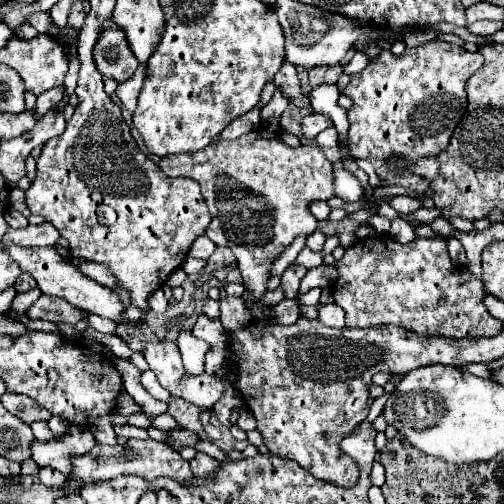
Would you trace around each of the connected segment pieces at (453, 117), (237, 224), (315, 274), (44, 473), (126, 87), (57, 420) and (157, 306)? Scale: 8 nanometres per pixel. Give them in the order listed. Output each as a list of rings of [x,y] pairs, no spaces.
[[[440,40],[406,48],[400,56],[382,50],[362,72],[352,74],[350,84],[344,88],[344,94],[354,102],[348,110],[350,154],[372,162],[382,180],[382,188],[402,186],[416,194],[424,194],[428,190],[428,180],[410,172],[390,172],[386,158],[404,156],[406,160],[416,160],[442,152],[466,112],[466,80],[482,66],[482,62],[484,58],[478,52],[468,52],[458,44]]]
[[[264,126],[236,138],[236,140],[220,140],[202,148],[200,152],[182,152],[176,156],[162,158],[162,172],[166,176],[186,176],[200,184],[202,196],[208,204],[212,222],[206,228],[206,236],[218,244],[228,246],[236,258],[242,278],[256,300],[266,294],[268,270],[272,260],[284,252],[292,244],[296,236],[312,234],[316,230],[316,220],[310,214],[310,202],[328,200],[334,196],[332,190],[332,164],[326,160],[320,148],[292,148],[282,140],[284,130],[268,132]]]
[[[322,264],[322,266],[318,266],[318,268],[310,268],[310,270],[306,272],[306,276],[302,278],[300,292],[298,292],[296,300],[300,300],[300,296],[302,296],[304,292],[308,292],[310,288],[314,288],[314,286],[320,286],[320,288],[332,286],[332,284],[336,282],[336,278],[338,278],[338,270],[336,270],[334,264],[330,264],[330,266]]]
[[[42,466],[40,472],[38,472],[38,476],[40,476],[40,482],[42,482],[42,484],[48,484],[48,486],[58,486],[60,482],[66,480],[60,470],[54,470],[54,468],[50,468],[50,466]]]
[[[140,64],[138,70],[134,72],[134,76],[132,76],[130,80],[126,80],[124,84],[120,84],[118,90],[116,90],[120,102],[122,102],[130,112],[134,112],[134,108],[136,108],[136,100],[138,100],[138,92],[140,92],[140,88],[142,88],[144,76],[146,76],[146,66]]]
[[[52,416],[52,420],[48,420],[48,428],[52,430],[52,434],[54,434],[56,440],[60,440],[60,438],[64,436],[64,426],[66,426],[66,422],[68,422],[68,420],[64,420],[64,418],[60,418],[60,416]]]
[[[158,288],[158,290],[150,296],[150,308],[156,310],[156,312],[166,312],[166,306],[168,306],[168,300],[164,298],[162,288]]]

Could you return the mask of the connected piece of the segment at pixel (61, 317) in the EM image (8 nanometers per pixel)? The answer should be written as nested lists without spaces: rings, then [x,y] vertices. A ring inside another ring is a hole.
[[[40,296],[26,312],[30,320],[48,320],[54,324],[76,324],[82,320],[84,312],[68,304],[64,298],[54,298],[54,296]]]

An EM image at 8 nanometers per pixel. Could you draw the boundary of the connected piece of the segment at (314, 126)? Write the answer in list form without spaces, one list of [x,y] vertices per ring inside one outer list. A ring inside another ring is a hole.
[[[312,112],[312,114],[308,114],[308,116],[302,118],[302,136],[308,138],[308,140],[312,140],[312,138],[316,138],[322,130],[326,130],[328,126],[332,126],[332,120],[330,120],[328,116]]]

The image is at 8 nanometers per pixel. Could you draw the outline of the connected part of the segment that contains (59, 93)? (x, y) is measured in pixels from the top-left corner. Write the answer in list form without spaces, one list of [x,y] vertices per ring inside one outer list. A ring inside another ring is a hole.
[[[66,86],[52,88],[52,90],[44,92],[44,94],[40,94],[40,96],[38,96],[38,102],[36,102],[36,106],[34,106],[34,112],[36,112],[38,116],[42,116],[42,114],[44,114],[44,112],[48,112],[50,108],[58,106],[58,104],[62,102],[64,94],[66,94]]]

